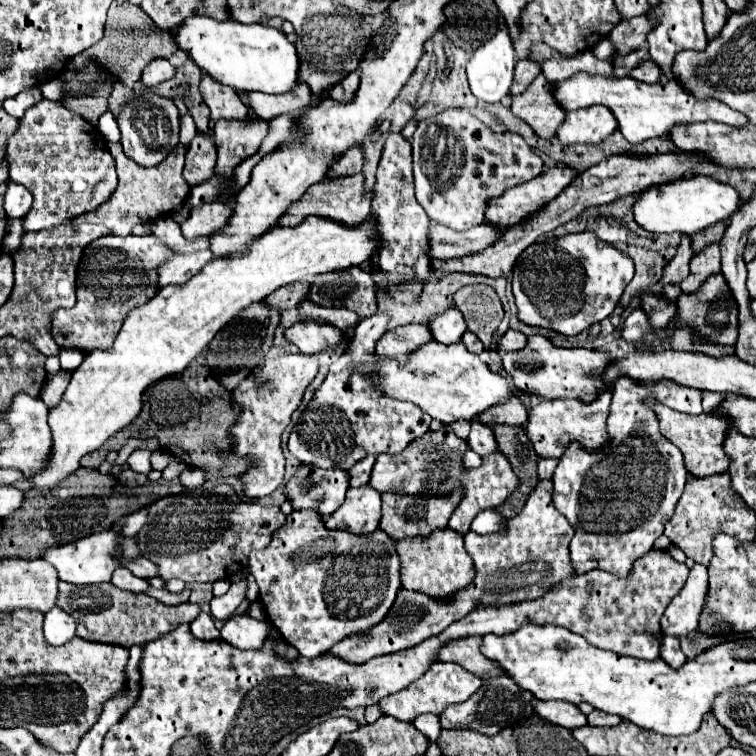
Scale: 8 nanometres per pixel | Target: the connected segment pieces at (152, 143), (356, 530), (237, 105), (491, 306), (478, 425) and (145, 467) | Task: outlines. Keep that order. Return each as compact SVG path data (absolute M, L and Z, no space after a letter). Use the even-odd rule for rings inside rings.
M146 94L146 96L136 98L136 102L130 102L124 108L124 114L120 114L118 118L118 126L122 132L124 154L140 166L156 166L170 152L174 152L178 144L180 116L178 116L178 108L174 106L174 102L168 102L168 98Z
M372 486L350 488L346 502L326 518L328 528L348 530L352 534L370 534L380 522L380 492Z
M210 74L202 76L200 94L208 104L208 108L212 110L214 120L220 118L244 120L244 116L248 118L248 108L244 108L240 94L232 86L222 86L220 82L216 82Z
M488 284L462 286L454 294L456 308L464 314L468 330L472 330L484 344L486 350L492 348L496 330L504 318L504 306Z
M472 420L470 424L472 424L472 432L470 432L470 436L468 436L470 448L472 448L476 454L480 454L480 456L494 452L494 450L496 450L496 440L494 440L492 428L486 426L486 424L482 424L480 420Z
M138 450L138 452L134 452L130 458L128 458L128 466L134 470L134 472L144 472L144 474L148 474L152 468L150 468L150 452L146 452L146 450ZM140 454L146 454L146 456L140 456Z

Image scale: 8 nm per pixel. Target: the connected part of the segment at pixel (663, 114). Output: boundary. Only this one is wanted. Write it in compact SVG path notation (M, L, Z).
M578 74L576 78L570 78L568 82L556 84L554 94L566 112L576 110L576 108L594 106L594 104L608 106L616 114L618 130L622 132L622 136L630 144L640 144L640 142L650 140L650 138L662 138L662 136L666 138L666 136L670 136L670 132L676 124L714 120L714 122L724 122L728 126L742 128L750 122L742 112L732 110L730 106L726 106L720 100L696 98L692 92L688 92L676 80L670 80L664 84L662 82L646 84L646 82L638 82L634 78L612 78L610 80L610 78L596 78L596 76L588 76L588 74Z

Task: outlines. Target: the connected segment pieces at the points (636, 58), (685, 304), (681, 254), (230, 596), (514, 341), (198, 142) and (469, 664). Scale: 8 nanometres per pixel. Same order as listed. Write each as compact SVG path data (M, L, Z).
M646 46L638 48L636 52L632 52L632 54L628 54L628 56L616 58L616 60L614 60L616 76L630 76L630 70L634 70L636 66L640 66L646 58L648 58L648 48L646 48Z
M722 274L708 278L708 282L696 294L682 294L676 300L676 306L678 306L678 312L672 318L670 326L664 332L660 332L660 340L668 340L676 328L688 328L696 340L710 342L710 344L722 344L722 346L734 346L736 344L736 338L738 338L738 306L736 306L736 300L732 298L728 284L724 282Z
M682 236L682 242L678 246L676 256L664 266L662 270L662 278L660 278L660 286L668 286L668 284L680 284L686 276L688 276L688 264L692 258L692 248L690 248L690 238Z
M244 572L232 574L230 582L234 582L234 584L230 586L230 590L224 596L220 596L220 598L212 598L212 602L210 602L212 618L216 618L216 620L228 620L236 612L236 608L244 602L246 590L248 590L248 582L242 580L244 576L246 576Z
M508 330L500 342L498 342L498 350L504 354L504 352L518 352L522 350L524 346L528 344L528 336L518 332L518 330Z
M196 134L196 138L190 142L186 152L184 180L190 186L196 186L212 176L214 166L216 166L216 148L212 138L204 138L204 134Z
M472 636L466 640L456 640L450 642L450 646L444 646L444 650L440 652L442 662L456 662L460 666L464 666L468 672L472 672L474 676L478 676L480 680L490 680L490 678L498 678L498 676L506 676L502 666L498 666L498 662L488 660L482 652L482 638Z

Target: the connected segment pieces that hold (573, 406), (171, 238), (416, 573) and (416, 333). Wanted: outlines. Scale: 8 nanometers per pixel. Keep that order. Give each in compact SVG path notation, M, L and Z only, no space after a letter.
M612 392L600 394L600 398L592 402L580 400L540 400L534 408L530 408L530 418L526 424L526 434L532 440L534 450L542 458L562 458L570 442L580 442L588 450L598 450L608 434L606 434L606 418L610 408Z
M162 216L156 222L152 222L152 234L164 242L172 252L196 252L196 250L206 250L210 244L208 236L198 236L196 240L184 238L180 224L174 222L172 216Z
M444 528L428 538L412 538L408 542L396 542L396 552L400 554L400 574L402 588L426 592L434 598L446 598L452 592L460 590L464 584L472 582L472 558L464 550L462 534Z
M406 324L396 330L388 330L378 342L376 352L396 358L398 362L406 362L408 352L414 350L414 346L430 342L430 330L424 324Z

